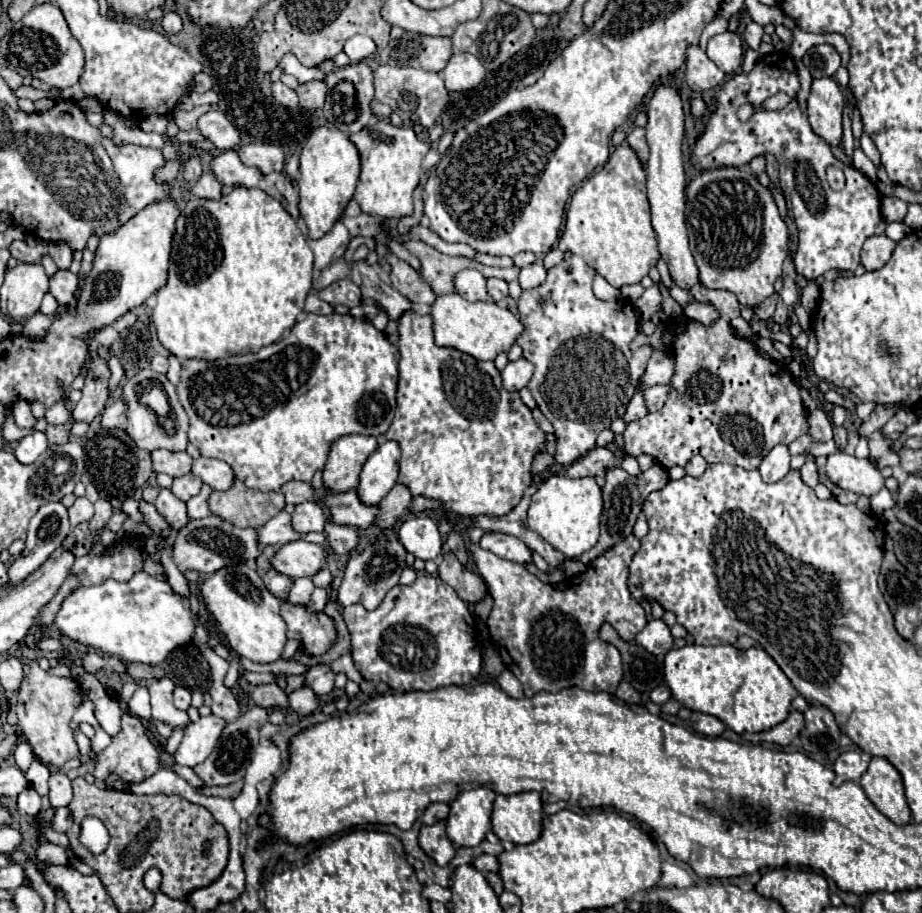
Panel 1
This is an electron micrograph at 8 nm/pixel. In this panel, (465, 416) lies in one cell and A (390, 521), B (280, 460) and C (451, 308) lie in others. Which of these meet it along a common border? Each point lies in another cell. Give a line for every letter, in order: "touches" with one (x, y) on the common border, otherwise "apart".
A: touches (406, 487)
B: touches (396, 389)
C: touches (453, 347)

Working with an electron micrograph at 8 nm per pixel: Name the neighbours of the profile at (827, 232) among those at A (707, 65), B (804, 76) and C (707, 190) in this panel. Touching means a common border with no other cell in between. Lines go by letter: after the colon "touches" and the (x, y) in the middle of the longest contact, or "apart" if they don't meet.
A: touches (721, 84)
B: touches (798, 89)
C: touches (722, 166)

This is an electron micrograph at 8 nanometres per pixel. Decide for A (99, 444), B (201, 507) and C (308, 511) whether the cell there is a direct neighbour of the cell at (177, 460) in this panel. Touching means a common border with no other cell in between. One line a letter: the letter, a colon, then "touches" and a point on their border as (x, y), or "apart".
A: touches (152, 463)
B: apart
C: apart

